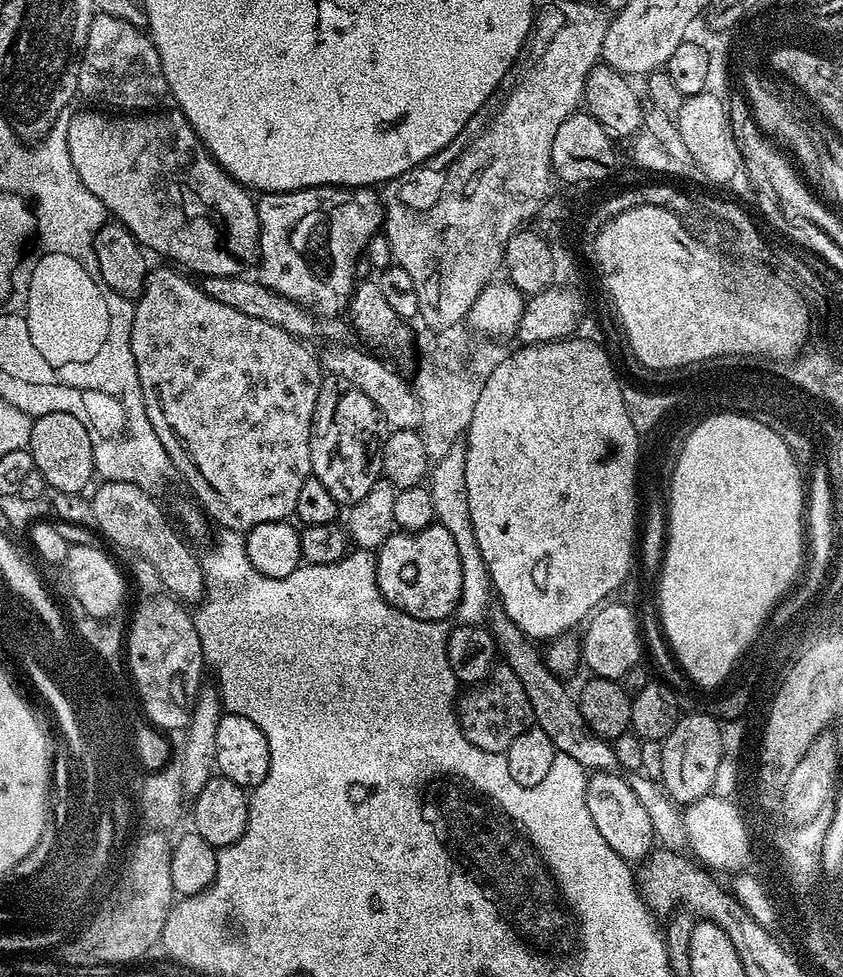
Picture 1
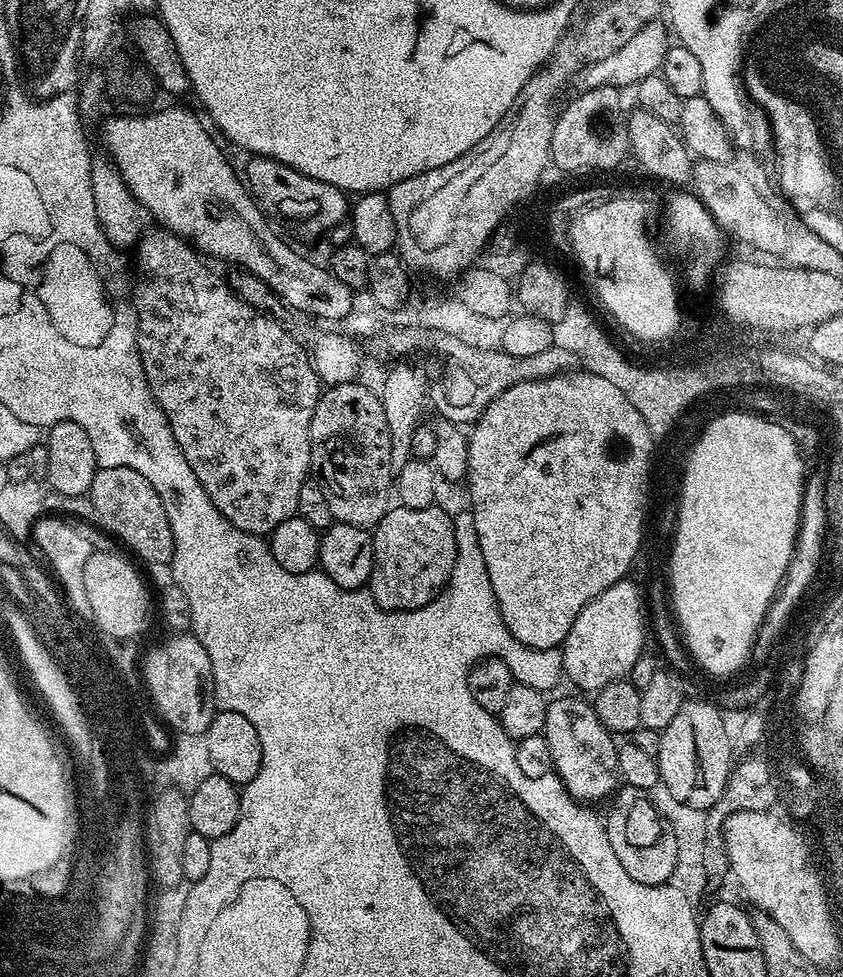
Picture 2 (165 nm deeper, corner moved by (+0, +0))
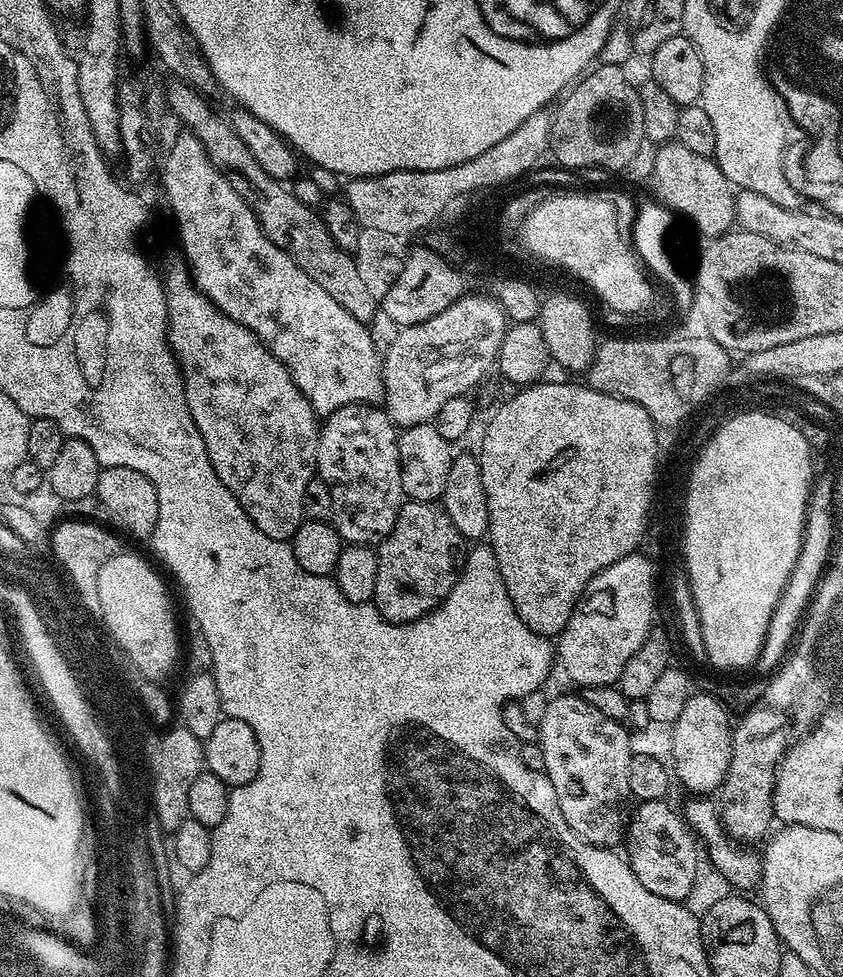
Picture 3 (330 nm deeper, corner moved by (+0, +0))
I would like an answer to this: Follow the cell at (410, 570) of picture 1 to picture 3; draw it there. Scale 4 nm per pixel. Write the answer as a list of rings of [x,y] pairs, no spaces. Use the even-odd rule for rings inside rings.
[[[408,500],[400,507],[398,522],[394,530],[376,548],[378,558],[378,583],[374,586],[371,603],[375,604],[380,616],[392,624],[409,624],[433,612],[450,594],[458,582],[466,559],[466,541],[458,526],[450,522],[450,514],[439,503],[430,500]]]

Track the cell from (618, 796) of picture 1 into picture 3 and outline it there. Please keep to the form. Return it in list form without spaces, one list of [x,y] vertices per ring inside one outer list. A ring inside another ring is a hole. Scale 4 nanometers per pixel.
[[[662,799],[635,805],[628,821],[626,859],[638,882],[642,882],[646,890],[650,890],[650,894],[658,894],[658,898],[684,902],[690,894],[690,886],[694,886],[694,878],[698,871],[698,840],[685,823],[684,816],[677,809],[675,812],[668,803],[667,799]]]

